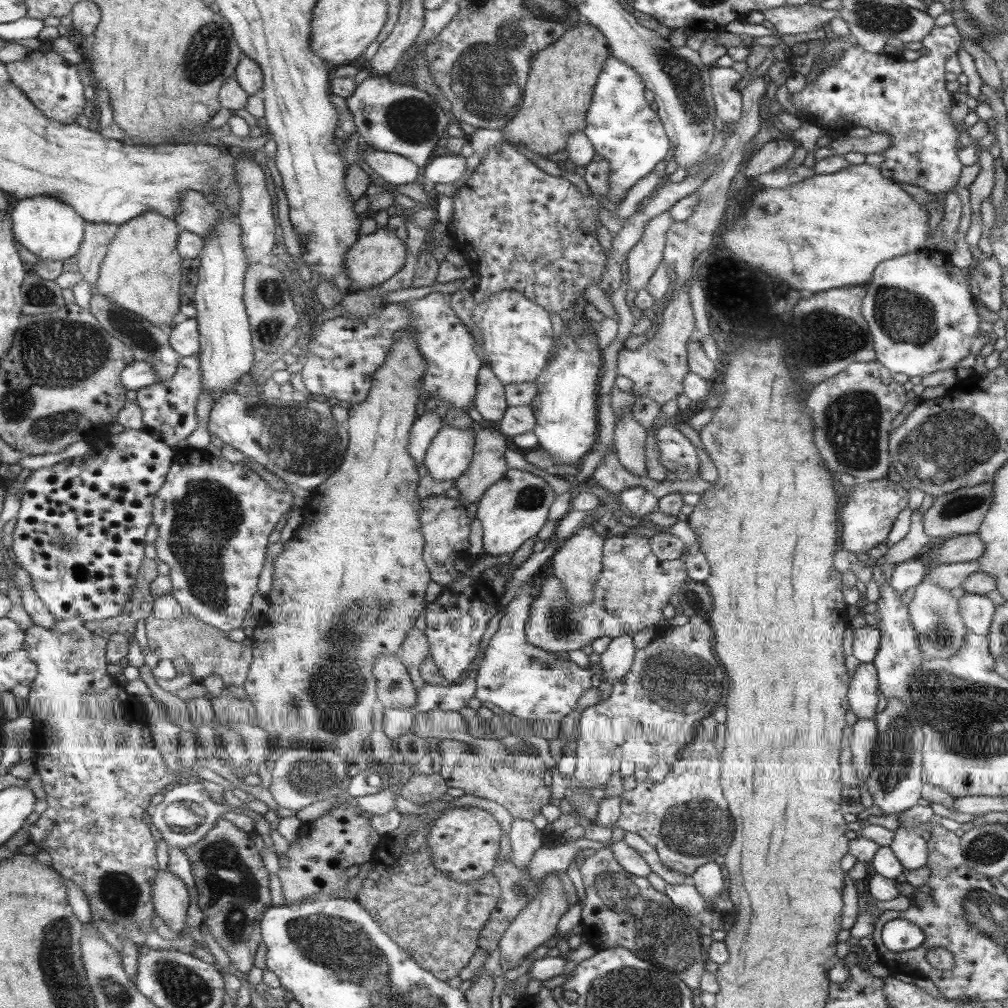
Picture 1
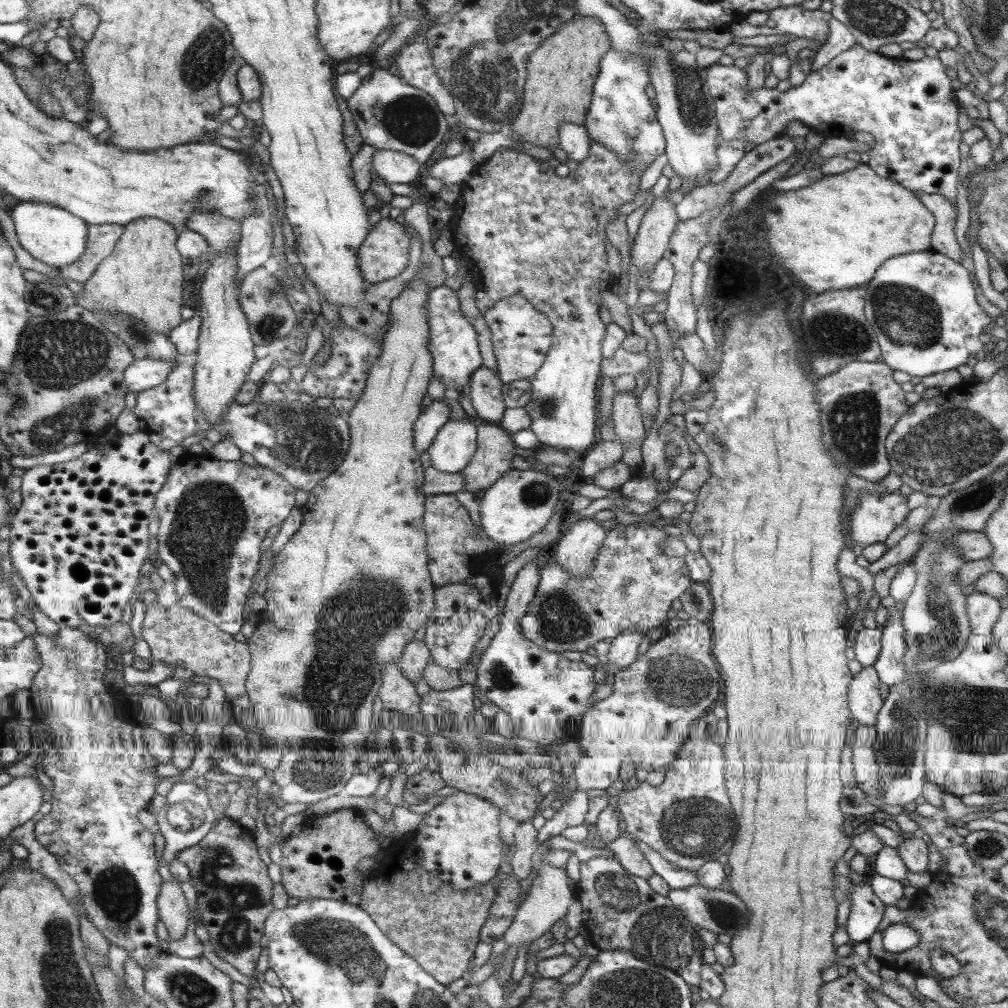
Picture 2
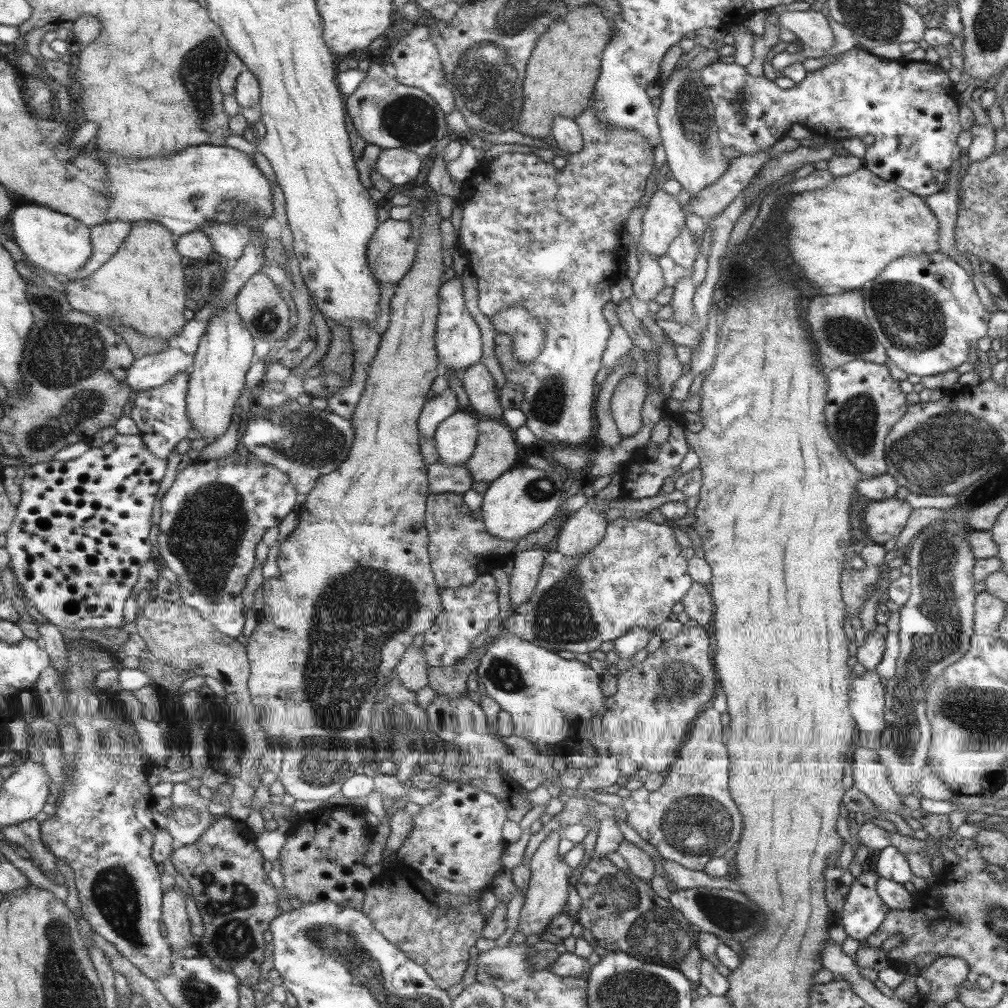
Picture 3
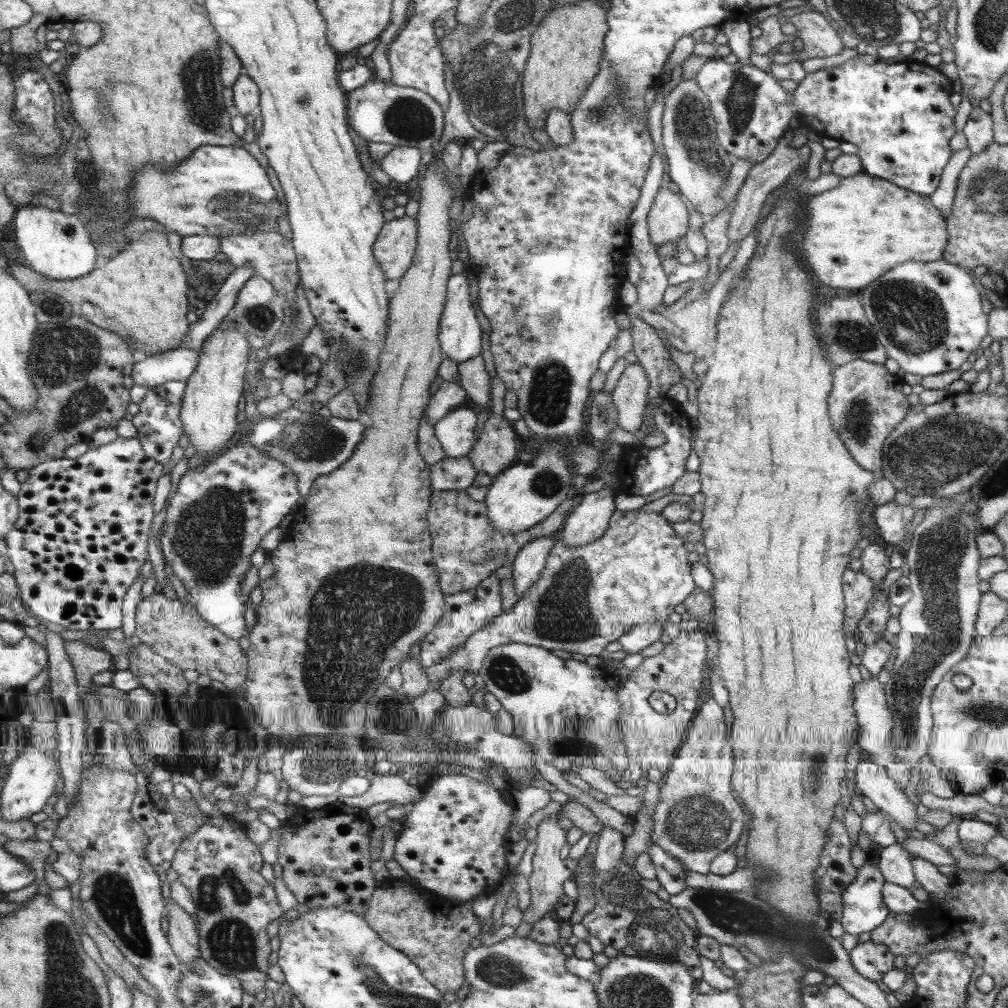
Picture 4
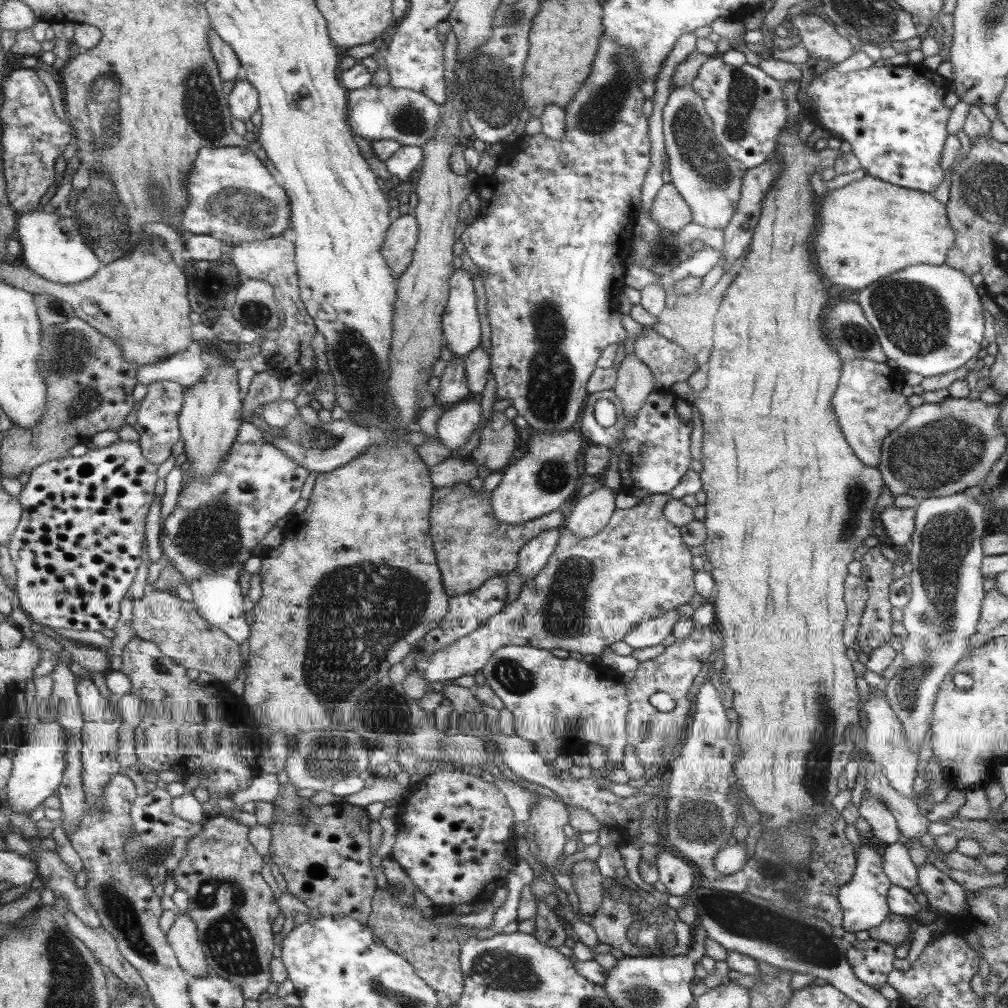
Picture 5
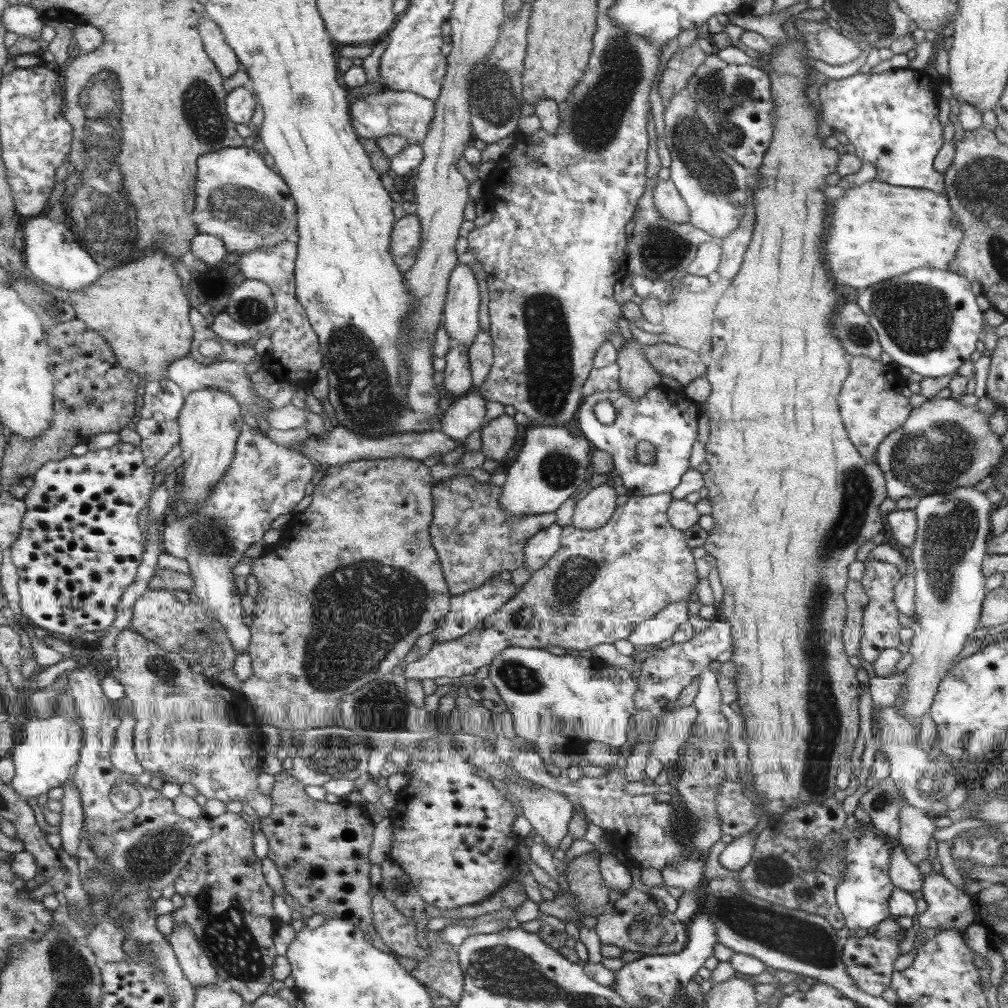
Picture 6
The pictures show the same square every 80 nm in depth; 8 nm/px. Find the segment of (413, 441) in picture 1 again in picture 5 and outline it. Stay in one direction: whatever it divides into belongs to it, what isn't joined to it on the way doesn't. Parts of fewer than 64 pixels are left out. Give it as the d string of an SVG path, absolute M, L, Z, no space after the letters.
M452 354L451 360L445 365L440 376L435 405L449 408L455 403L464 401L465 396L470 393L465 379L464 360L460 356Z

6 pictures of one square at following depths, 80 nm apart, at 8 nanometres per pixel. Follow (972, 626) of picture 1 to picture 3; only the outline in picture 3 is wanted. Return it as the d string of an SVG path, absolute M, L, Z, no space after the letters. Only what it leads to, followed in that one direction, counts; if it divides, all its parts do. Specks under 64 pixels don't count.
M985 591L978 592L975 598L974 634L995 635L996 629L1006 613L1006 602Z

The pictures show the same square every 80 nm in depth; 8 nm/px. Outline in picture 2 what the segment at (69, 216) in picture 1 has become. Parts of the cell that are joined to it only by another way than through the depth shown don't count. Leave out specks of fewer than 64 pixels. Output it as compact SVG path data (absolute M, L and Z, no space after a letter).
M20 201L9 212L14 221L20 245L37 261L61 270L78 262L87 253L90 224L71 214L71 211L63 210L61 206L53 206L51 203Z

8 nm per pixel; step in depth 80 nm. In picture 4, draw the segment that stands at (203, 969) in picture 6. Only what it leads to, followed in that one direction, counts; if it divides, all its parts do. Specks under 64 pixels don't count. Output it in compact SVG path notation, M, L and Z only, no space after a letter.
M172 897L167 899L166 908L169 918L167 933L171 946L184 965L192 964L201 957L198 930L195 929L193 919Z

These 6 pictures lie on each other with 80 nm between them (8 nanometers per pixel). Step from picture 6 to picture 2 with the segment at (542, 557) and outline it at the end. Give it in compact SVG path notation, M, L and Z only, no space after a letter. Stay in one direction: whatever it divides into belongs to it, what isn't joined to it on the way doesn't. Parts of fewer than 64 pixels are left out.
M537 556L525 562L517 571L509 587L499 630L493 635L488 647L481 653L476 669L475 684L479 692L492 702L499 710L506 712L512 722L513 736L535 741L537 745L551 744L553 740L565 737L565 724L571 716L581 717L590 709L592 702L589 696L593 694L593 670L583 661L569 661L560 653L543 652L543 648L527 639L519 627L519 620L525 616L527 605L534 597L541 574L538 574Z

